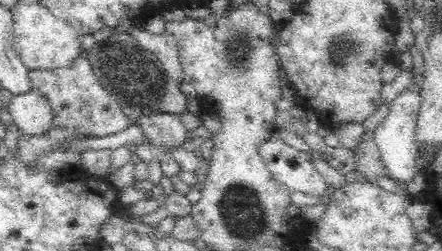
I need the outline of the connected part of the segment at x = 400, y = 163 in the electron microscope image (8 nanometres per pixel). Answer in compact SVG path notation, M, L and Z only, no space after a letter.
M422 76L418 78L418 84L412 90L402 92L389 106L389 112L382 120L381 124L376 125L374 132L374 143L380 151L380 161L384 167L385 176L390 185L410 184L418 176L416 168L416 158L420 152L420 145L417 142L417 129L419 128L418 112L421 106L421 95L418 87L422 86Z

